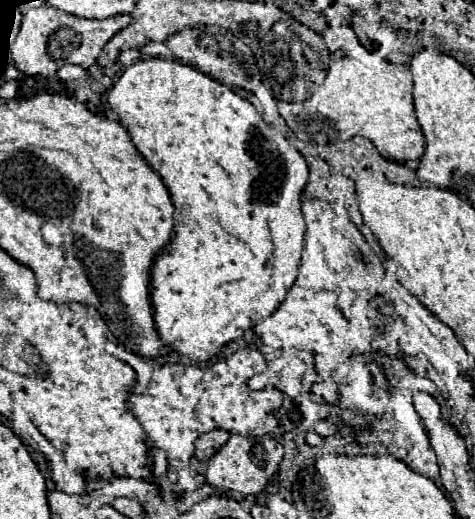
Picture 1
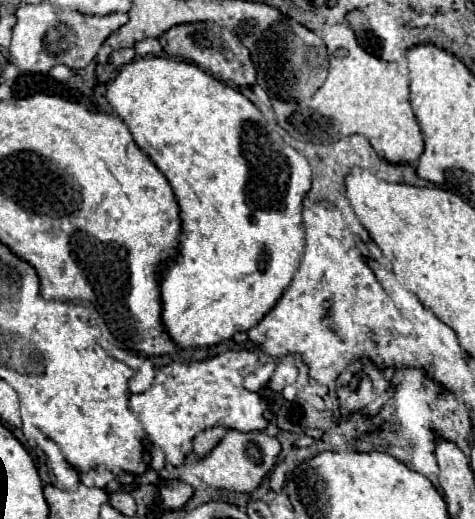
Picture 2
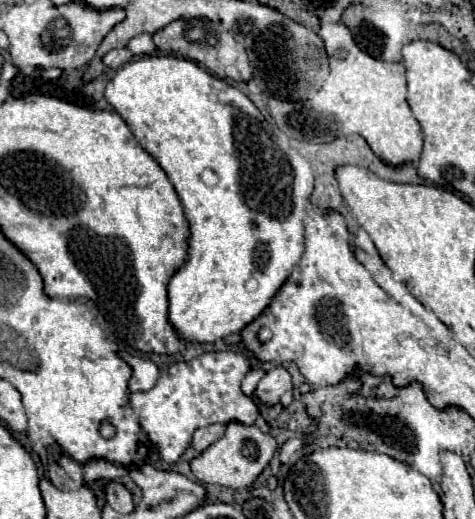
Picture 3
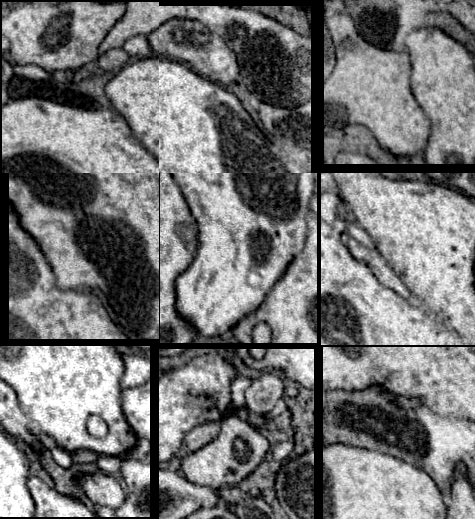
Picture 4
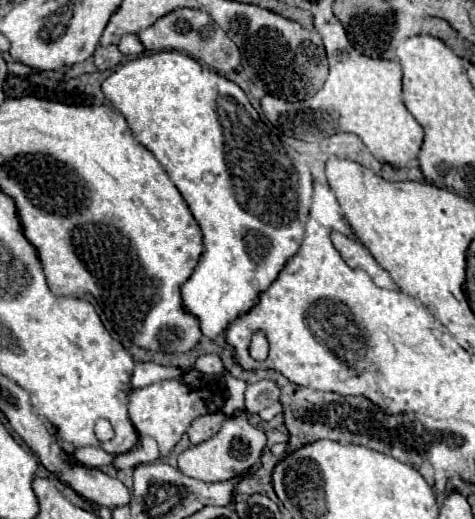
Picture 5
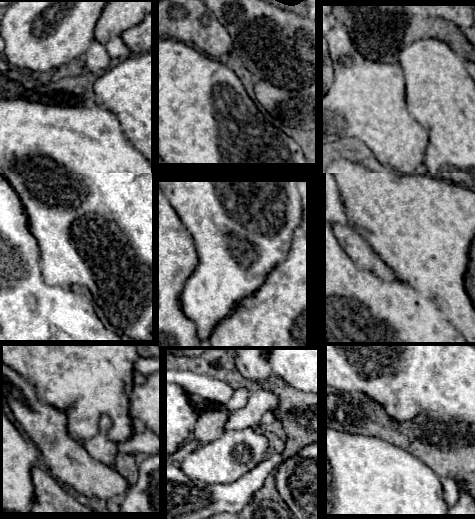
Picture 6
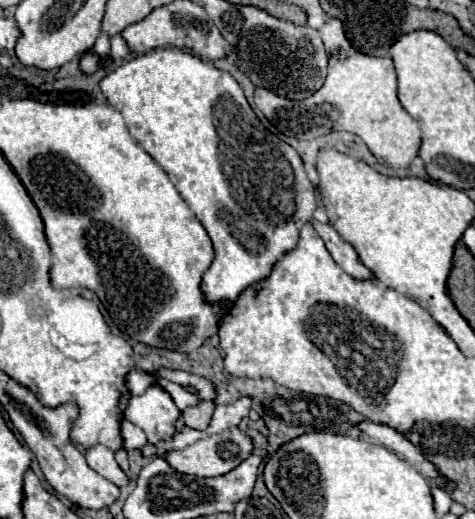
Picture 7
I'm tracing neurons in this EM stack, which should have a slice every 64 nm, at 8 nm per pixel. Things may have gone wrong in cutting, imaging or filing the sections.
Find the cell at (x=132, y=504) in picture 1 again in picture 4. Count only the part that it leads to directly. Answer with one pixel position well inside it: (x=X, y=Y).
(x=102, y=490)

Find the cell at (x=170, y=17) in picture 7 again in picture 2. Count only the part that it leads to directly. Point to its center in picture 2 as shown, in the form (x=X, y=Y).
(x=205, y=44)

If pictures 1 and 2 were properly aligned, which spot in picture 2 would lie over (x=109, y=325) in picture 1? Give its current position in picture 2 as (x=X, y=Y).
(x=109, y=325)

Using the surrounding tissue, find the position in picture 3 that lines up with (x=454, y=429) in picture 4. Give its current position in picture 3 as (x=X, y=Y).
(x=448, y=429)

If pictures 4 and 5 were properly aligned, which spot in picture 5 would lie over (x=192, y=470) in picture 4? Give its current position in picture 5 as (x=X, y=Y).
(x=195, y=467)

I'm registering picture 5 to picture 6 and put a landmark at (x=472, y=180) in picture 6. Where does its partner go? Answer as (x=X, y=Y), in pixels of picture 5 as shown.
(x=463, y=184)

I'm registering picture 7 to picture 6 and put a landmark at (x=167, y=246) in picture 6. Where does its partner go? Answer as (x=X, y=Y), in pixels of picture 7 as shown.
(x=178, y=237)

